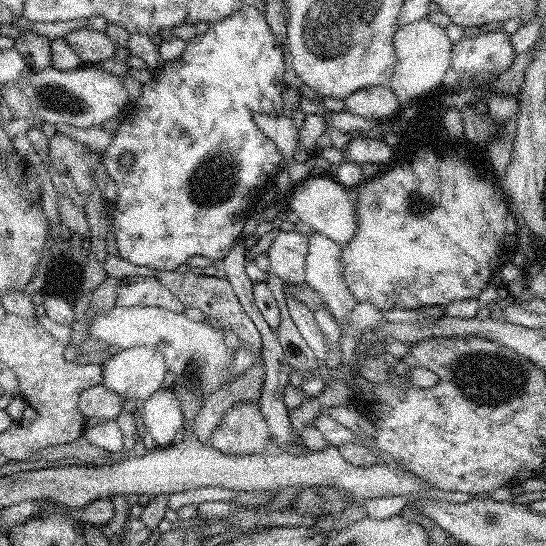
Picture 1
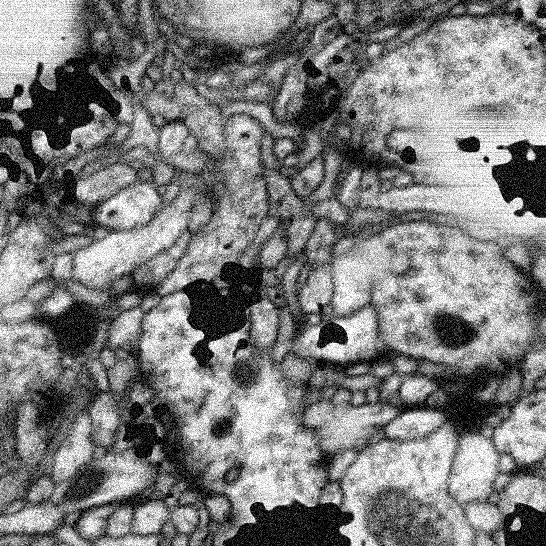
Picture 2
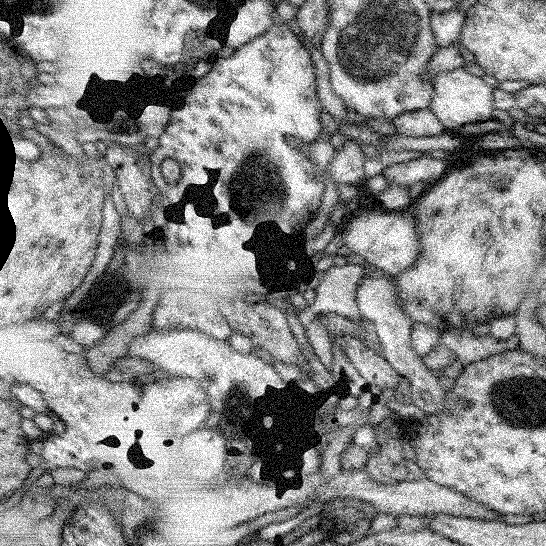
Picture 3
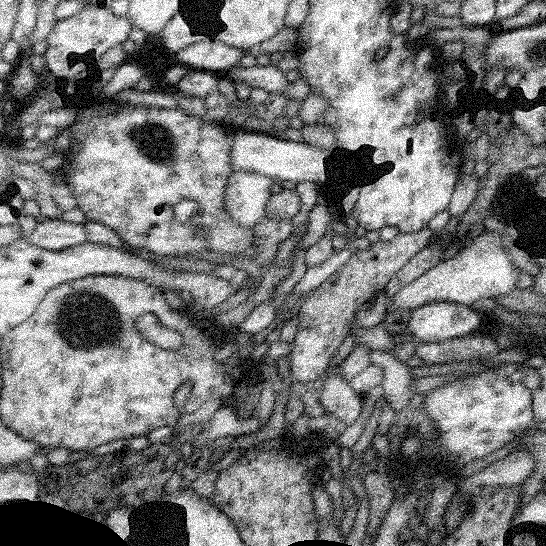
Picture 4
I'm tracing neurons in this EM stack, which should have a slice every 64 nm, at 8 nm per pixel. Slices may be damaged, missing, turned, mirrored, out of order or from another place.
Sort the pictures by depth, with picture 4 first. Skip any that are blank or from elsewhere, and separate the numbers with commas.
4, 2, 1, 3

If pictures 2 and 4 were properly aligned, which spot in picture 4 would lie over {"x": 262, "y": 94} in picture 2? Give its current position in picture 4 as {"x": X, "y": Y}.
{"x": 274, "y": 405}

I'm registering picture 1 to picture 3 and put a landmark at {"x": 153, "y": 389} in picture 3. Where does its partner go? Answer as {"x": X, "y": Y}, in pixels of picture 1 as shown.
{"x": 117, "y": 363}

